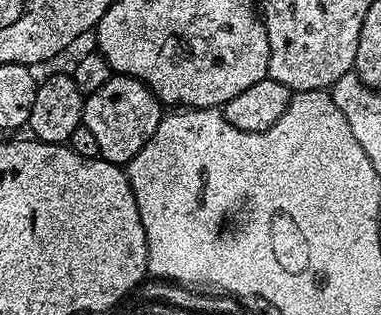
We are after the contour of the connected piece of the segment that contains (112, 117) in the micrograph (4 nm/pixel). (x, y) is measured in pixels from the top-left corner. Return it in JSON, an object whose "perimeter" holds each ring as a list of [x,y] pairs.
{"perimeter":[[[114,74],[108,84],[85,95],[82,103],[82,125],[94,133],[102,159],[115,164],[129,164],[136,152],[148,144],[163,116],[164,106],[158,97],[140,80],[126,74]]]}

